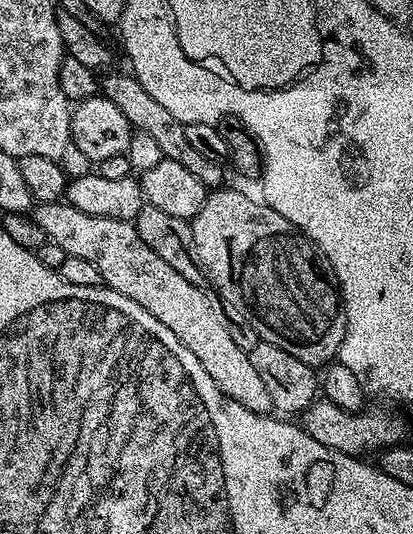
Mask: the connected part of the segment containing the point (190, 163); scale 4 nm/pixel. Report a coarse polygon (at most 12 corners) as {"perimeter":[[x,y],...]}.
{"perimeter":[[110,72],[101,93],[134,130],[150,134],[207,189],[225,179],[218,160],[187,142],[184,124],[132,74]]}

